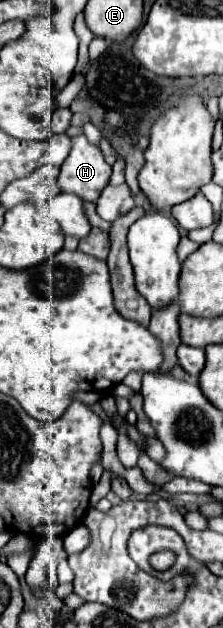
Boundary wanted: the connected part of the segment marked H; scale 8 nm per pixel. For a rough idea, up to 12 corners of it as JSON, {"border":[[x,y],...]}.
{"border":[[85,135],[71,137],[59,187],[97,201],[111,167]]}

